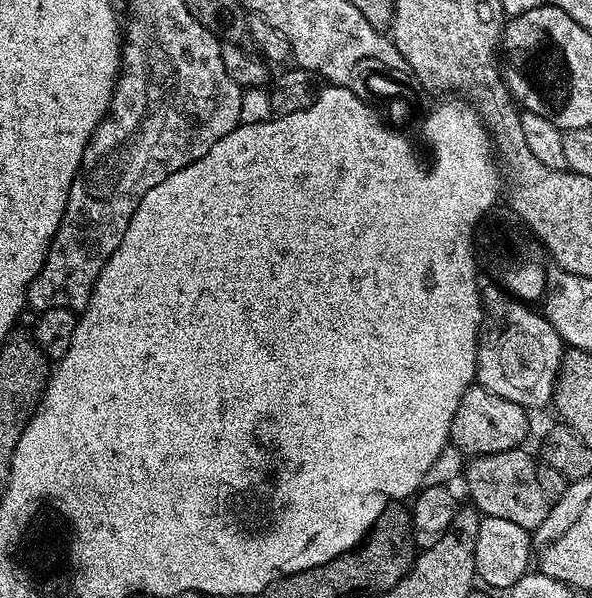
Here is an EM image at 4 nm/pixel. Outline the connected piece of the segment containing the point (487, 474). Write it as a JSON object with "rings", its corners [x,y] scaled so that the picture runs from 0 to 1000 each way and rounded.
{"rings":[[[872,747],[850,758],[807,761],[791,769],[792,783],[785,788],[785,808],[792,813],[792,828],[799,833],[797,846],[814,863],[850,865],[899,891],[916,876],[926,860],[931,836],[917,824],[907,796],[904,768]]]}

